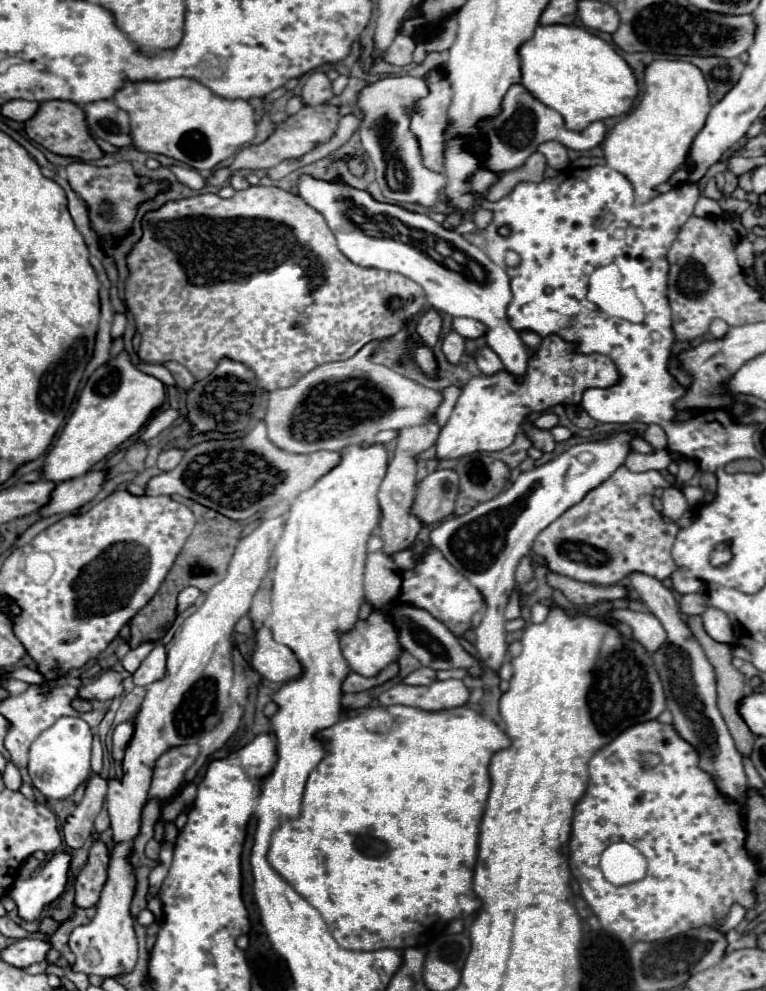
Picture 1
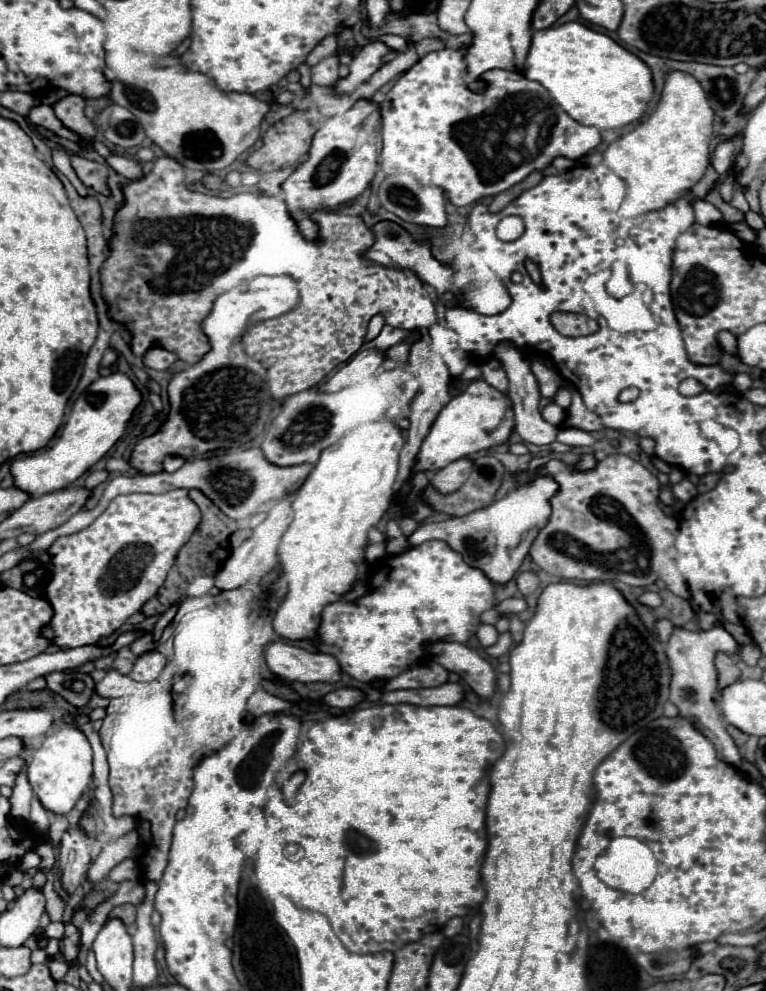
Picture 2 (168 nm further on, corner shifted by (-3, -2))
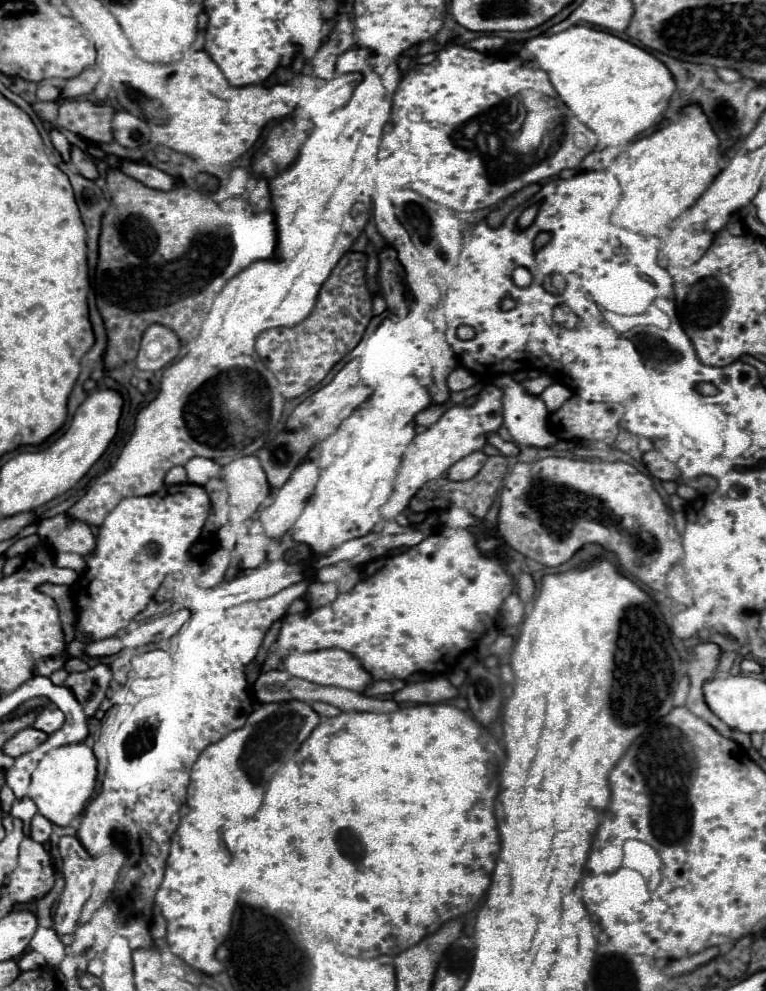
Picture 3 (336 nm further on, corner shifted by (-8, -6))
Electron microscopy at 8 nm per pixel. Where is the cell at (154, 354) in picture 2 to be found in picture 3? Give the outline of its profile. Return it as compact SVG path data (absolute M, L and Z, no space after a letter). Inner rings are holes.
M149 325L141 339L141 351L137 355L137 369L143 371L157 371L171 363L179 353L179 337L167 329L165 325Z

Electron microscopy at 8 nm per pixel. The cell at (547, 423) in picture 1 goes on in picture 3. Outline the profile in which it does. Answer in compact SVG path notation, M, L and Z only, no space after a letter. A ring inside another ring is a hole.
M553 383L553 385L549 385L549 387L541 393L541 399L543 399L543 403L547 405L549 411L555 411L555 409L559 409L571 395L573 395L573 393L571 393L569 387L565 387L565 385L561 385L561 383Z

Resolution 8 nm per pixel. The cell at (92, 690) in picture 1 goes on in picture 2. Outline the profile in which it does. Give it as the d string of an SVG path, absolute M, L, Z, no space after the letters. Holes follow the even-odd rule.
M108 669L108 671L106 671L106 677L96 683L94 691L96 691L100 697L114 699L114 697L132 695L132 693L134 693L134 685L136 685L136 683L134 683L130 677L122 675L122 673L116 671L116 669Z

